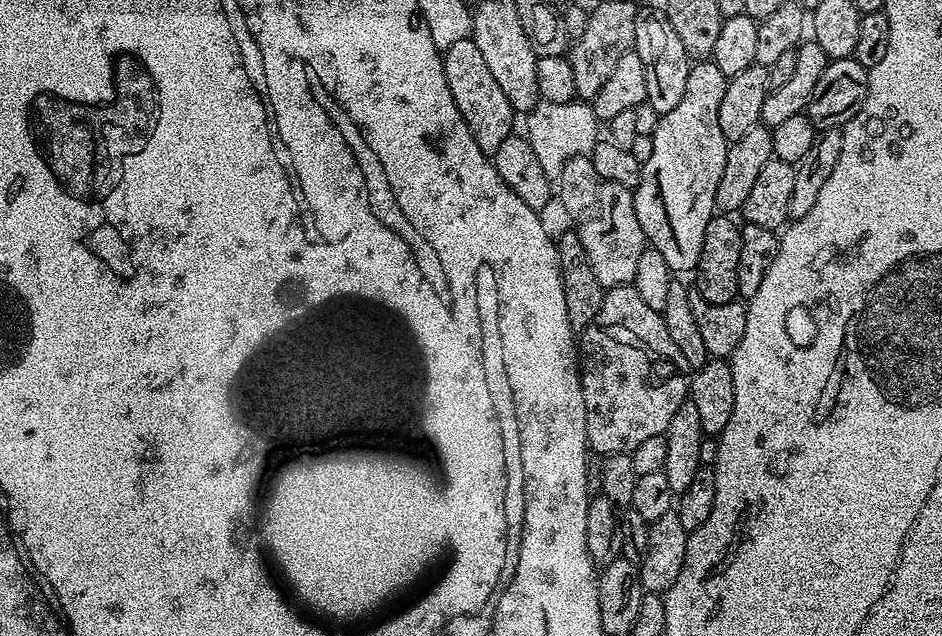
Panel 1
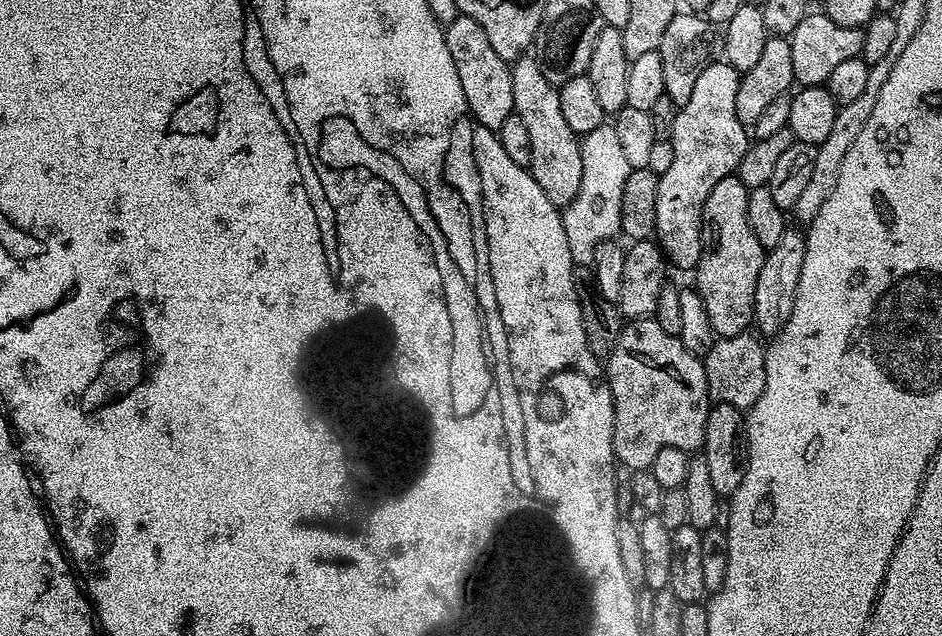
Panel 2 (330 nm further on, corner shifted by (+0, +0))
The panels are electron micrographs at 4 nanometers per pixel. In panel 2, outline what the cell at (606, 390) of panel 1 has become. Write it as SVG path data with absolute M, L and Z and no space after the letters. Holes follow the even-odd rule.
M655 318L627 321L621 327L616 345L622 346L622 350L626 350L626 352L634 350L634 352L650 354L652 358L668 358L664 364L676 366L676 402L672 400L668 404L670 408L662 410L662 412L642 412L642 414L630 416L630 410L626 408L626 400L624 400L626 396L618 394L618 392L622 392L622 384L616 380L616 374L618 374L616 358L614 358L614 362L606 362L606 374L614 374L607 378L614 402L612 441L617 461L623 467L625 464L628 470L648 470L651 469L658 450L666 450L666 446L678 446L678 450L689 454L703 449L706 418L710 407L703 359L690 354L690 350L686 350L686 346L682 346L679 336L666 334L666 330L662 330L662 326L658 326Z

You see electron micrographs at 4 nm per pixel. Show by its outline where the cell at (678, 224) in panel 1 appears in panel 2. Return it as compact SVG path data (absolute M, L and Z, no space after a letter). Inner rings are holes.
M714 62L702 70L698 83L686 106L678 109L674 118L672 145L674 146L674 162L666 174L662 174L658 182L658 210L656 211L655 239L658 241L664 259L676 268L695 269L700 263L702 254L702 238L700 223L702 210L706 206L706 198L710 198L710 190L722 182L722 178L733 175L742 162L742 154L746 154L750 143L750 132L745 124L738 122L738 113L734 111L734 102L738 95L741 73L734 70L727 62Z

